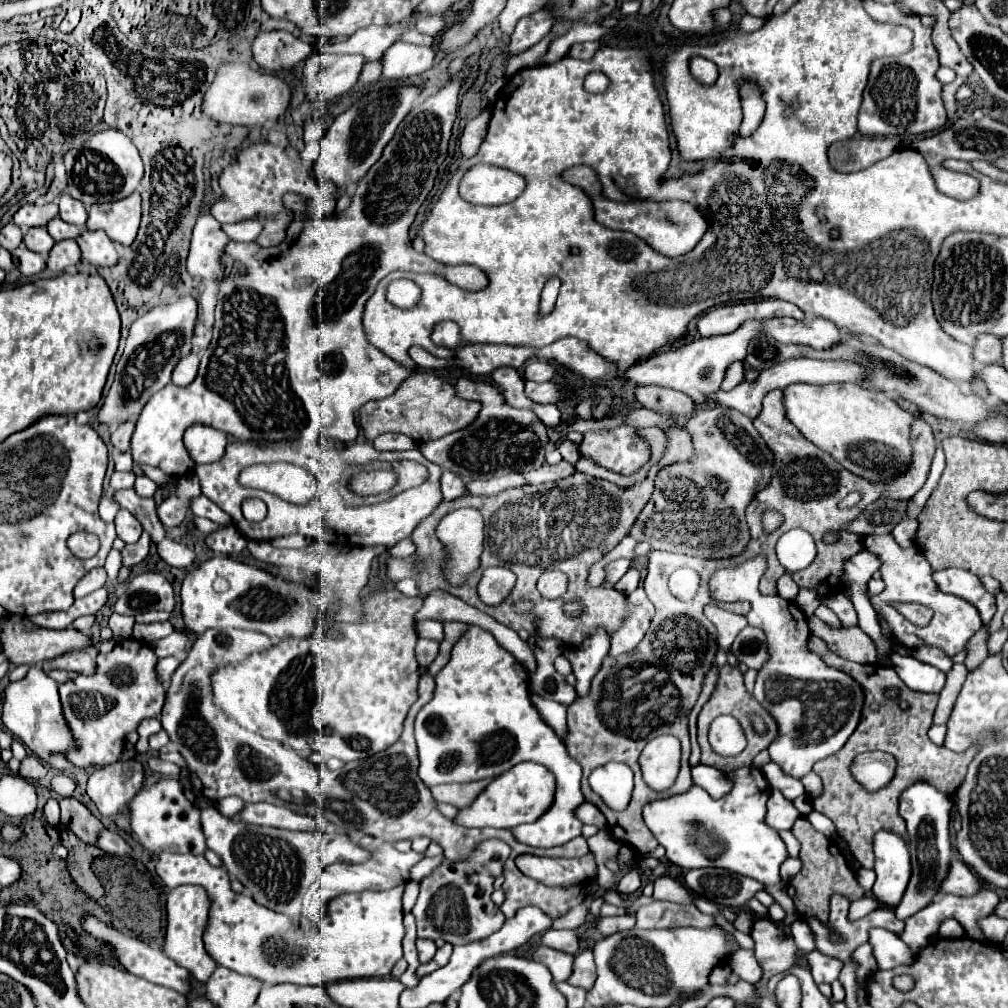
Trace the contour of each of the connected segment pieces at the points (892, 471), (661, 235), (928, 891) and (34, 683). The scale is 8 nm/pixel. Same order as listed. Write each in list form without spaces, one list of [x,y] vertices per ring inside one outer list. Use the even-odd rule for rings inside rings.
[[[791,384],[785,390],[787,418],[815,446],[829,452],[849,472],[869,482],[889,482],[911,464],[911,424],[917,420],[887,394],[859,384]]]
[[[573,166],[561,172],[561,180],[571,182],[573,186],[581,186],[585,194],[591,198],[595,220],[607,228],[613,230],[627,230],[649,242],[653,248],[657,248],[661,254],[669,258],[677,258],[693,250],[693,246],[701,240],[701,236],[707,230],[707,222],[701,218],[695,206],[679,200],[671,202],[653,202],[653,200],[629,200],[629,202],[613,202],[607,200],[601,192],[601,182],[597,178],[597,172],[591,166]]]
[[[917,782],[911,788],[907,788],[901,794],[899,800],[899,814],[907,822],[909,832],[909,854],[911,854],[911,880],[909,886],[895,908],[895,914],[899,920],[907,920],[909,916],[917,914],[925,906],[929,906],[935,898],[935,894],[941,890],[941,882],[947,878],[953,848],[951,848],[951,836],[949,836],[949,812],[951,812],[953,800],[947,794],[941,794],[939,790],[933,790],[933,786],[925,782]]]
[[[31,666],[23,680],[11,682],[5,688],[1,718],[3,718],[3,724],[33,754],[37,754],[43,762],[47,762],[47,766],[51,766],[59,772],[67,772],[73,768],[73,764],[67,760],[67,752],[77,750],[77,742],[75,742],[75,736],[69,730],[67,720],[63,716],[59,692],[57,692],[57,682],[53,682],[53,678],[49,678],[41,668]]]

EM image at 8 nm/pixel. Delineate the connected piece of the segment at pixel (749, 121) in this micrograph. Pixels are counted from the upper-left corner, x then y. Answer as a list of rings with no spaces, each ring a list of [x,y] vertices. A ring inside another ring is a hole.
[[[739,80],[739,92],[743,111],[743,122],[741,122],[739,134],[747,138],[759,128],[765,114],[765,102],[761,100],[761,91],[755,82]]]

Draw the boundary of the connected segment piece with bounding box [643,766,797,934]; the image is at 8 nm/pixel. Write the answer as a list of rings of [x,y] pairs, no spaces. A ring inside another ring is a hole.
[[[755,766],[729,772],[729,778],[733,780],[733,790],[719,800],[713,800],[703,788],[693,786],[685,794],[645,804],[643,820],[659,844],[667,850],[665,858],[671,864],[683,870],[715,864],[717,868],[727,868],[765,882],[767,892],[773,894],[787,914],[779,928],[785,934],[791,934],[789,926],[797,918],[797,912],[793,910],[793,900],[785,894],[785,882],[779,876],[779,866],[789,858],[789,854],[779,834],[765,826],[765,802],[771,794],[769,782]]]

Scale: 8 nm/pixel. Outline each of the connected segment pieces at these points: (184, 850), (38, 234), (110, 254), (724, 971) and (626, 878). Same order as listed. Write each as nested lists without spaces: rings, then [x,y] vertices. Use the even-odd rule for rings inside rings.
[[[161,778],[157,784],[143,786],[135,798],[125,806],[129,812],[129,826],[141,846],[161,854],[161,850],[173,850],[179,854],[203,854],[207,844],[201,834],[199,808],[189,802],[177,778]]]
[[[33,228],[33,230],[27,230],[25,232],[25,246],[37,254],[43,254],[43,256],[49,256],[55,240],[49,236],[47,228]]]
[[[85,230],[81,234],[81,238],[77,238],[77,244],[81,248],[83,258],[93,266],[115,266],[119,262],[115,244],[101,230],[97,230],[97,232]]]
[[[721,964],[721,966],[717,966],[715,970],[711,970],[709,978],[711,978],[711,982],[713,982],[713,984],[725,984],[725,980],[727,980],[727,976],[729,976],[729,974],[731,974],[729,964]]]
[[[637,870],[625,872],[617,884],[617,892],[621,894],[633,894],[639,888],[641,888],[641,874]]]

